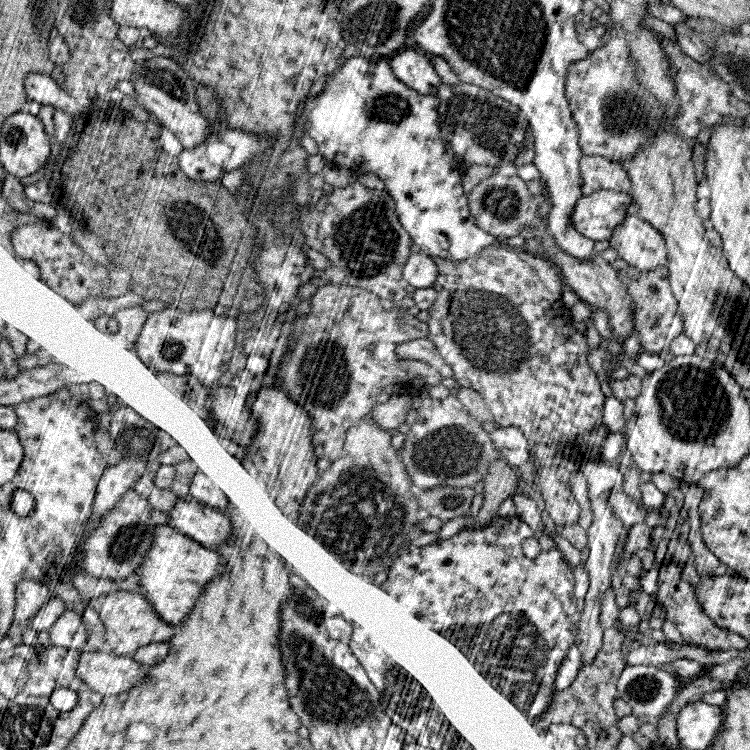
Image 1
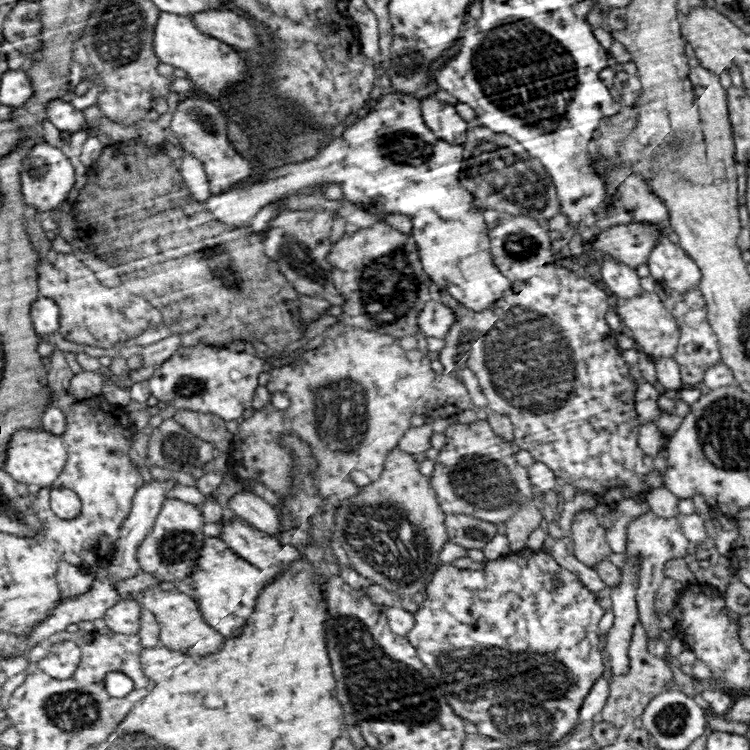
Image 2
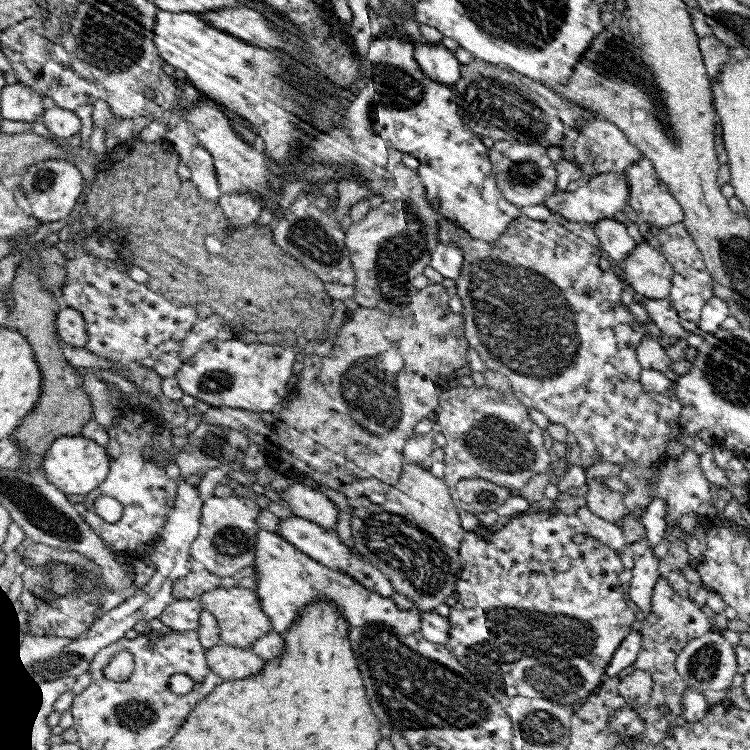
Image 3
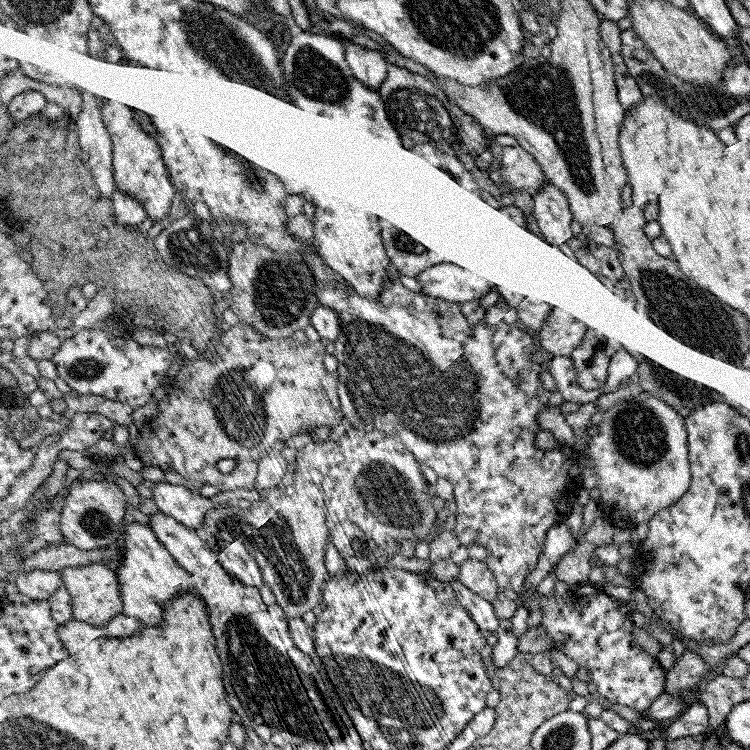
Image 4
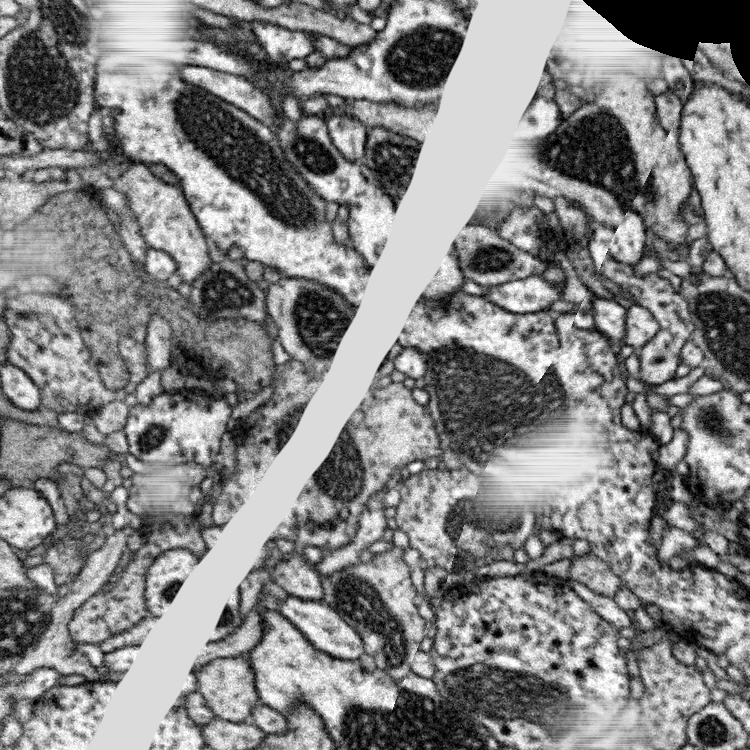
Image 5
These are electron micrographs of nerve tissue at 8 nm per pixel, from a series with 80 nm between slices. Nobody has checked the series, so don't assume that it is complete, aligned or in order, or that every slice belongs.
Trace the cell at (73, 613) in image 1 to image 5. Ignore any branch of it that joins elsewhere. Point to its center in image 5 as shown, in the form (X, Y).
(125, 659)

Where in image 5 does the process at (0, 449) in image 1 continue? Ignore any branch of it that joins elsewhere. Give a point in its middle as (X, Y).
(24, 517)

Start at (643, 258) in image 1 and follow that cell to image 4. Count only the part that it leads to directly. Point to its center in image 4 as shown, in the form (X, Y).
(551, 214)

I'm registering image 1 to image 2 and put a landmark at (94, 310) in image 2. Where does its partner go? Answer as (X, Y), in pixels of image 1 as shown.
(74, 272)

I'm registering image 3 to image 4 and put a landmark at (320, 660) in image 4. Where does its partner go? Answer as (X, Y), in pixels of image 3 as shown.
(462, 650)

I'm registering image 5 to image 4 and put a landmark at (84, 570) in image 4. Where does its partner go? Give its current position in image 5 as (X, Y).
(210, 665)

